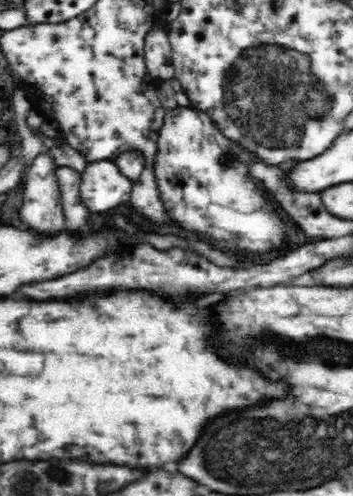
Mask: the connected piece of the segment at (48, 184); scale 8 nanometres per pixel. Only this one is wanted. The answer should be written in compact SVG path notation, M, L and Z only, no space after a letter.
M47 150L32 160L28 173L24 175L26 186L23 186L23 203L19 209L19 218L24 224L28 224L30 230L44 234L44 236L56 236L65 228L60 189L55 175L57 167L50 150Z

